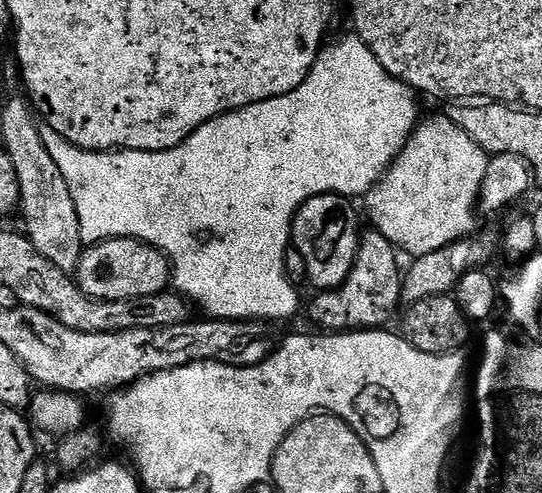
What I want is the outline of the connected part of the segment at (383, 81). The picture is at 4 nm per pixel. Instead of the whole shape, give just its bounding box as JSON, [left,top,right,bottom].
[41,33,420,323]

